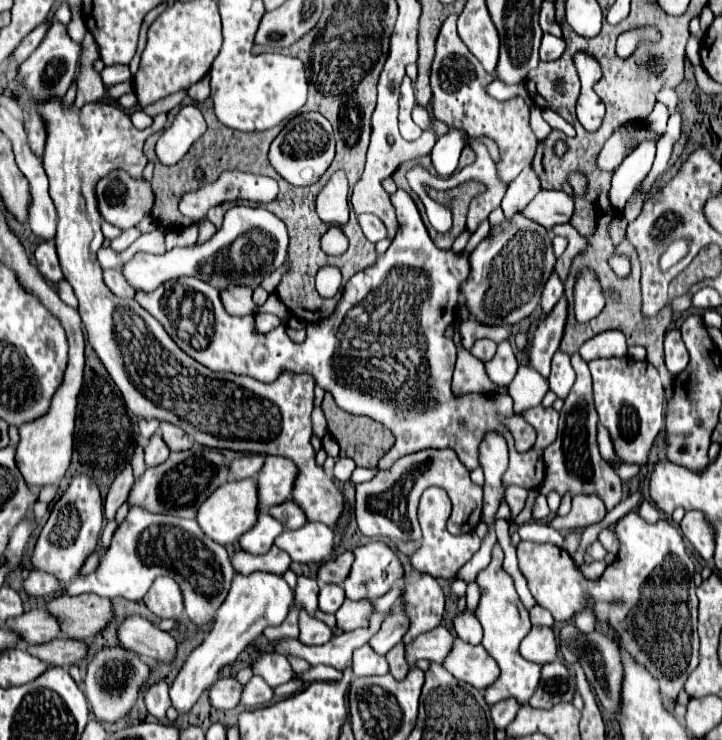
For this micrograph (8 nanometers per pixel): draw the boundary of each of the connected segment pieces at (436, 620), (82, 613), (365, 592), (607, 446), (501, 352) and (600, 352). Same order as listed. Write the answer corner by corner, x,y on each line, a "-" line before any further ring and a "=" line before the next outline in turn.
422,573
416,581
404,577
400,601
410,619
404,641
412,641
412,637
424,633
424,629
440,625
444,613
444,593
440,583
432,575
=
58,595
46,603
46,611
58,619
60,631
78,641
86,641
100,633
112,619
112,603
96,595
=
384,541
360,545
352,553
354,563
342,583
346,599
360,601
382,597
404,575
402,563
=
598,423
598,447
600,447
600,453
606,461
612,461
612,463
620,463
620,459
616,457
614,453
614,447
612,447
612,441
610,441
610,435
606,431
606,427
602,427
=
504,339
502,343
498,343
498,351
496,351
494,359
490,363
486,363
488,377
496,385
510,385
510,381
516,375
516,369
518,369
518,361
514,357
510,339
=
608,331
608,333
598,333
596,337
588,339
580,347
580,355
584,361
592,361
598,357
626,357
628,345
622,333

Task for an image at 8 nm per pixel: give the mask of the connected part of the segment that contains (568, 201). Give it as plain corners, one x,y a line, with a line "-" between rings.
540,191
524,209
524,215
546,229
552,229
554,225
570,223
570,217
574,213
574,203
572,197
566,195
564,191

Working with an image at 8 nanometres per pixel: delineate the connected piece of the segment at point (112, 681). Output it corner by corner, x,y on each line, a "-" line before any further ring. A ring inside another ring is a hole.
120,645
116,647
102,647
88,663
86,667
86,677
82,679
84,683
84,695
92,707
92,713
98,721
102,723
114,723
122,717
126,717
142,689
142,685
148,681
150,675
150,665
140,659
130,649
124,649

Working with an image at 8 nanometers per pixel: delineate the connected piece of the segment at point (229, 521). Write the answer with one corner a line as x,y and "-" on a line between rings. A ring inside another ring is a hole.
254,479
228,481
224,485
220,485
204,501
204,505
200,505
200,509
196,513
196,521
198,521
200,529
204,531
204,535
224,547
236,543
242,533
252,529
252,525
256,523
256,517
258,517
258,497
256,497
256,481

